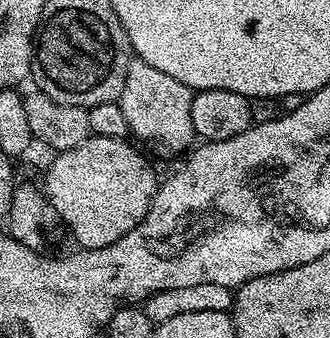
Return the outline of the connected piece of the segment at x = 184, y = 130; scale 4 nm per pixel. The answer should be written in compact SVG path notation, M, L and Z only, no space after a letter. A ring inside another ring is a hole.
M139 59L132 60L126 71L126 87L122 87L118 102L131 136L157 145L164 153L187 154L197 140L190 119L193 92L186 83L178 83L178 79L158 71L158 67L150 67L150 63Z

